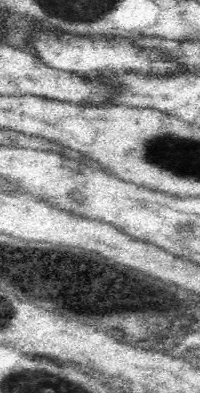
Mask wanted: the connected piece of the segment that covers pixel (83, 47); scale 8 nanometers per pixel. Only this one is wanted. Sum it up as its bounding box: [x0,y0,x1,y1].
[32,33,178,77]

